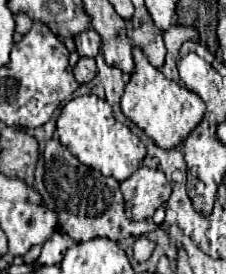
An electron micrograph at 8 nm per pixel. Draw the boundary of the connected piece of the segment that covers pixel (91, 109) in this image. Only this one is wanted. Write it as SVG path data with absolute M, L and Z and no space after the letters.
M86 94L66 102L66 106L62 108L58 116L56 132L60 142L82 164L94 168L96 172L104 176L114 176L118 182L124 182L126 178L130 178L142 166L142 160L146 158L146 146L140 142L140 138L132 134L126 124L114 118L112 108L106 100L94 94Z

